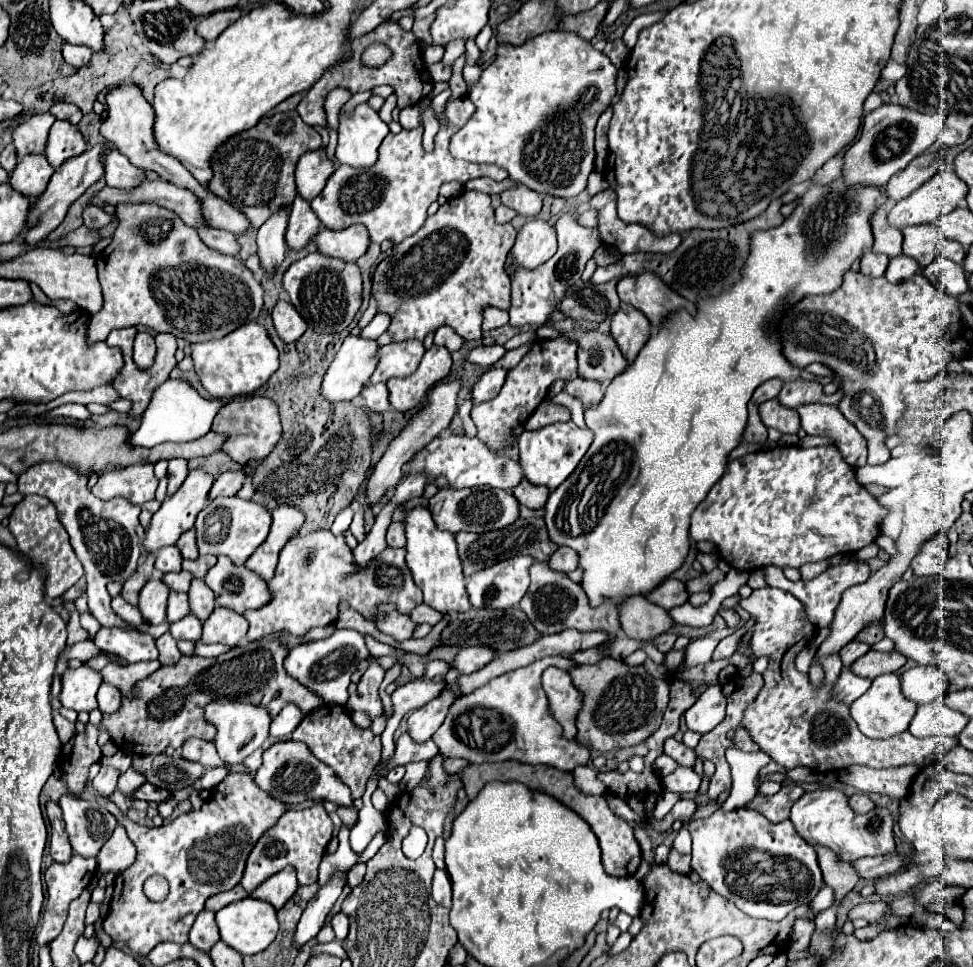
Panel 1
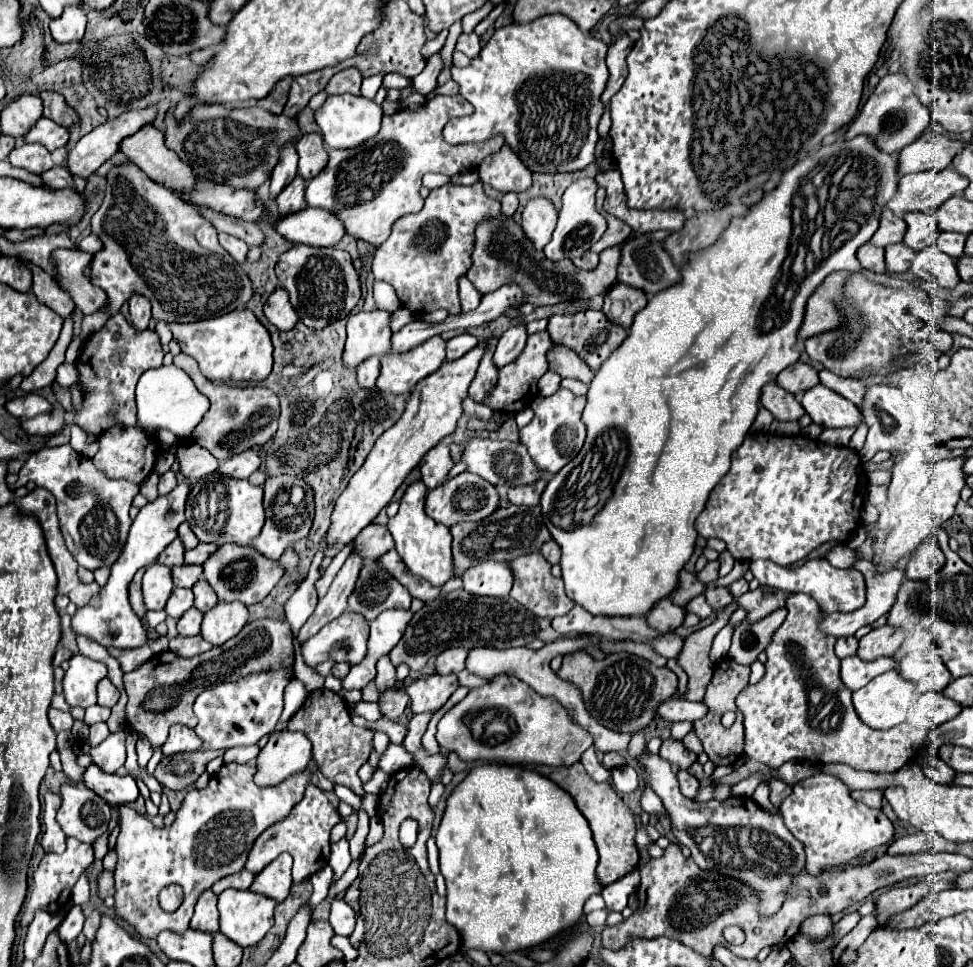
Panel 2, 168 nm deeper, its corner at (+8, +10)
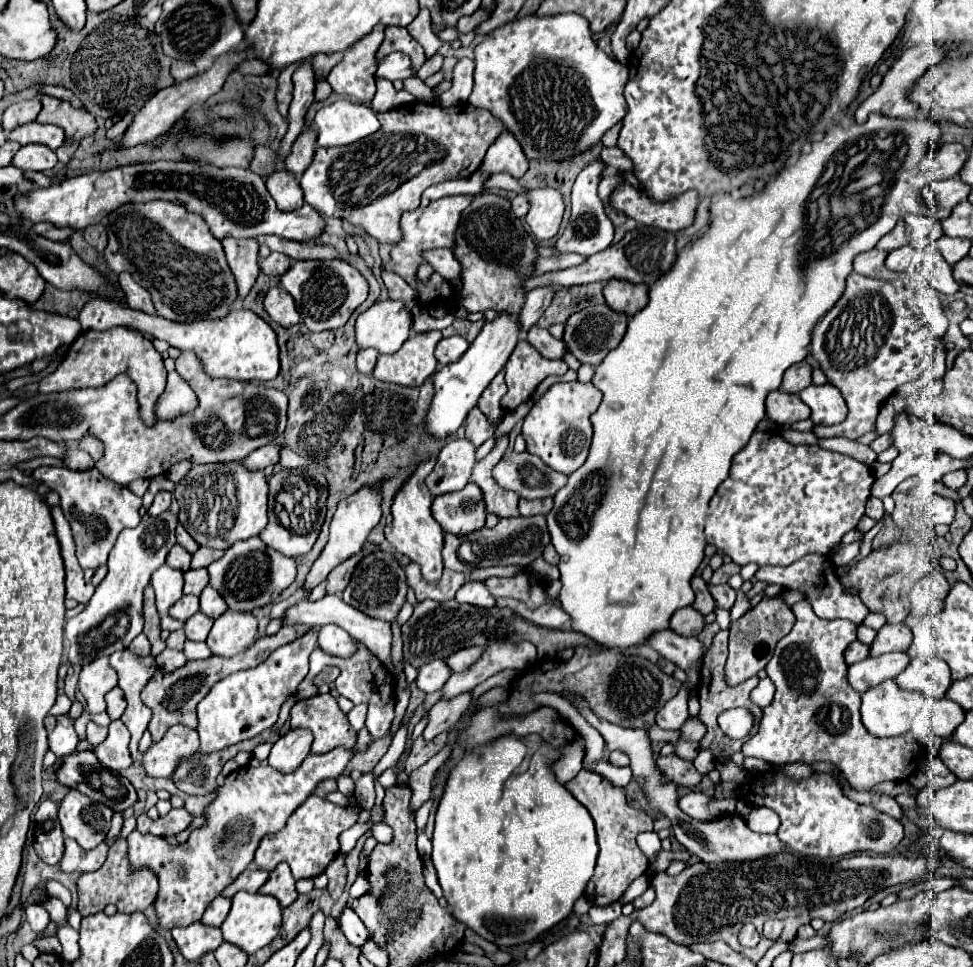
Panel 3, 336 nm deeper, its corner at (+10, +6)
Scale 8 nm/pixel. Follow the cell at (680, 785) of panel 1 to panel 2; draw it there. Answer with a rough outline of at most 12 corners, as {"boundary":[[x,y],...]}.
{"boundary":[[676,770],[680,792],[694,798],[698,792],[698,778],[688,770]]}

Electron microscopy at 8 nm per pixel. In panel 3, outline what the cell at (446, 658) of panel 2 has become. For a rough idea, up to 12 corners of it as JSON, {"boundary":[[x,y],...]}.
{"boundary":[[434,660],[418,670],[416,686],[422,692],[440,690],[450,678],[444,660]]}

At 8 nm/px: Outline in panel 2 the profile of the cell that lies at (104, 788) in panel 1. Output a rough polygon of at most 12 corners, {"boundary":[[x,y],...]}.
{"boundary":[[124,732],[110,734],[100,746],[76,744],[106,774],[126,760]]}

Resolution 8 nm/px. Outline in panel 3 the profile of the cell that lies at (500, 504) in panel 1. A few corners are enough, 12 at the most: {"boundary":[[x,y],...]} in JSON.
{"boundary":[[480,488],[436,496],[432,516],[450,534],[484,526]]}

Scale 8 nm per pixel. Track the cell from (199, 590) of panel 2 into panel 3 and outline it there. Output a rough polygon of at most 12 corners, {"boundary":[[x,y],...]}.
{"boundary":[[212,586],[200,596],[200,610],[216,620],[228,610]]}

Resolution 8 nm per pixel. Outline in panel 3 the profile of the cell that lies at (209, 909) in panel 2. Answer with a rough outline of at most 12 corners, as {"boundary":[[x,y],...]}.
{"boundary":[[216,896],[202,922],[220,926],[228,916],[232,900]]}

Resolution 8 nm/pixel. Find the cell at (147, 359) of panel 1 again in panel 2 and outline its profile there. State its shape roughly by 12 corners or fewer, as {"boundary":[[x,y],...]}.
{"boundary":[[142,296],[130,298],[130,318],[136,332],[150,326],[150,302]]}

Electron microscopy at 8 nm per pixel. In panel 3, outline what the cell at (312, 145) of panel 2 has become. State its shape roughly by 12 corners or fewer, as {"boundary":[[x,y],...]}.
{"boundary":[[304,130],[284,166],[302,176],[316,152],[316,130]]}

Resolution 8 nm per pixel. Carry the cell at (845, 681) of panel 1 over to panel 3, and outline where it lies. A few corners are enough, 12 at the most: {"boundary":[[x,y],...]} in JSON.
{"boundary":[[906,652],[870,656],[848,668],[848,682],[866,692],[894,680],[908,664]]}

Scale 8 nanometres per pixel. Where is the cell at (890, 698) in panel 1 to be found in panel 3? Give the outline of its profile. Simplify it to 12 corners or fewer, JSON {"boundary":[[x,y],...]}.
{"boundary":[[894,680],[862,694],[862,724],[878,738],[910,732],[926,698]]}

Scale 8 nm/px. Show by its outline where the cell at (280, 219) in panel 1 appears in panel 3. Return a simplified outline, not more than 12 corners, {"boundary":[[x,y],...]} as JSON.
{"boundary":[[304,60],[292,74],[294,100],[280,158],[304,128],[304,114],[314,102],[314,68]]}

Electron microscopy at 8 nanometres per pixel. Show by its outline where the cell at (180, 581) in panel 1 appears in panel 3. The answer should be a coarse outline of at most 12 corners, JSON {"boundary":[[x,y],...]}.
{"boundary":[[208,570],[184,574],[184,594],[200,596],[208,586]]}

